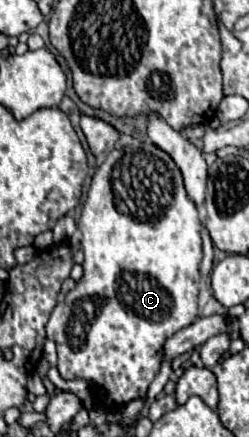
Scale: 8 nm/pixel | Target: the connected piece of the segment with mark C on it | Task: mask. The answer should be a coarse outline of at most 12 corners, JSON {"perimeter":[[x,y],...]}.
{"perimeter":[[112,149],[84,275],[46,337],[102,407],[194,323],[198,209],[170,155]]}

